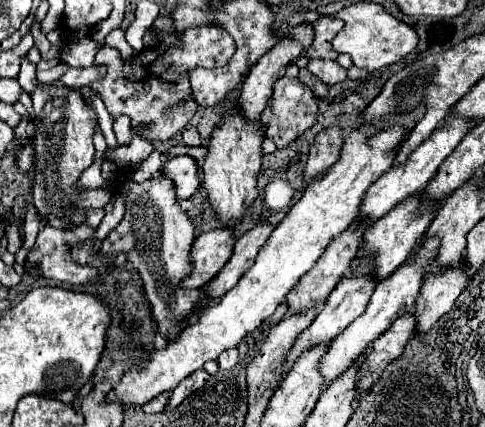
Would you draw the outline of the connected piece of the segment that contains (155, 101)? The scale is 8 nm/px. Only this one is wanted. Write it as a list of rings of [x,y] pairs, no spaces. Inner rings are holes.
[[[218,25],[190,27],[184,33],[184,45],[166,47],[164,43],[160,43],[156,49],[140,51],[138,57],[132,59],[130,67],[124,65],[116,49],[100,49],[94,63],[106,63],[108,73],[104,79],[90,83],[90,87],[102,97],[112,117],[118,117],[122,113],[130,115],[132,127],[140,123],[154,123],[152,129],[144,133],[144,137],[150,141],[166,141],[176,131],[186,127],[186,123],[198,109],[196,101],[192,99],[186,71],[192,67],[208,67],[208,69],[224,67],[234,53],[236,53],[236,43],[222,27]],[[170,107],[174,107],[174,111],[170,111]]]

